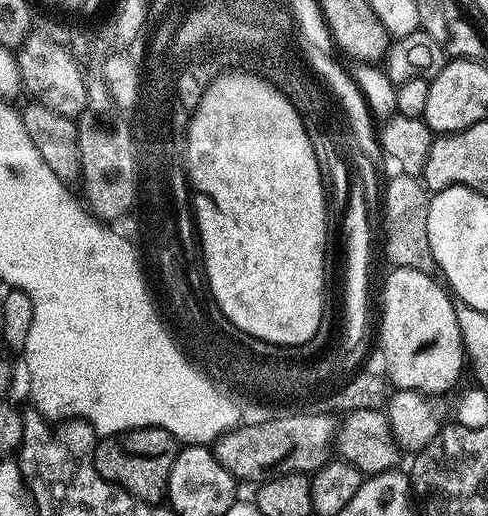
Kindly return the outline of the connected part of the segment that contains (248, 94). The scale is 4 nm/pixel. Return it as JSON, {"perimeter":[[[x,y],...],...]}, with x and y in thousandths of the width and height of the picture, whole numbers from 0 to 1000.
{"perimeter":[[[473,138],[467,145],[443,143],[404,203],[379,267],[379,326],[387,357],[389,399],[395,403],[404,471],[412,481],[412,516],[420,527],[434,576],[443,579],[453,605],[490,640],[535,655],[568,671],[619,674],[654,641],[662,626],[662,554],[670,548],[670,393],[666,349],[654,331],[654,314],[625,242],[572,171],[537,143],[512,145],[506,138]]]}

